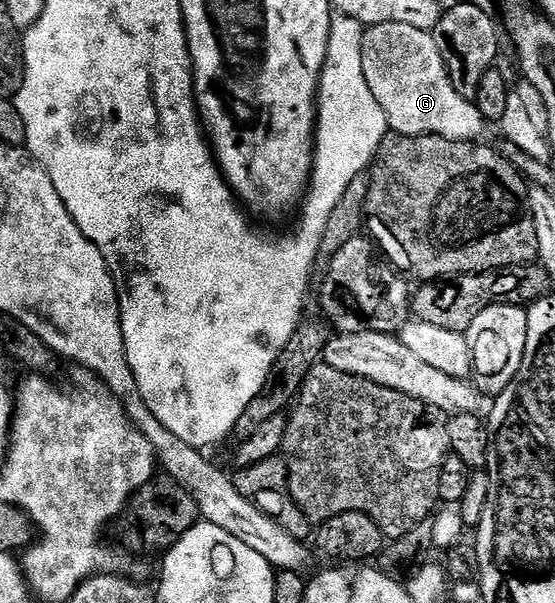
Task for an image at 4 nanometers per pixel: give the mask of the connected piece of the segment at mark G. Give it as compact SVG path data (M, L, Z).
M378 24L369 26L362 36L362 73L366 75L366 84L374 92L374 100L382 104L386 112L388 129L394 134L422 136L433 134L455 142L475 142L483 139L486 119L476 107L475 101L464 98L452 81L449 59L444 59L440 46L436 43L435 33L413 28L410 24Z

